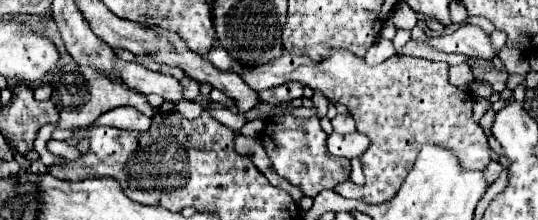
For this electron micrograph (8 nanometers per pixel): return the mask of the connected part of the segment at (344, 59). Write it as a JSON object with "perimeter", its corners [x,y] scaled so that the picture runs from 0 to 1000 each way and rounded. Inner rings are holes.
{"perimeter":[[[394,218],[387,245],[375,245],[375,264],[405,318],[439,327],[476,418],[554,364],[580,409],[595,409],[610,455],[639,473],[647,518],[662,545],[665,600],[688,627],[688,673],[673,700],[680,836],[662,845],[651,818],[628,836],[621,868],[639,900],[662,900],[680,927],[725,909],[766,773],[784,655],[814,645],[840,673],[859,755],[874,773],[900,773],[914,727],[903,609],[896,609],[896,582],[877,545],[877,445],[833,373],[829,282],[729,255],[703,300],[684,300],[658,245],[643,245],[643,227],[617,227],[602,282],[580,282],[569,245],[528,227],[520,264],[483,300],[446,300],[446,282],[424,264],[416,218]]]}

